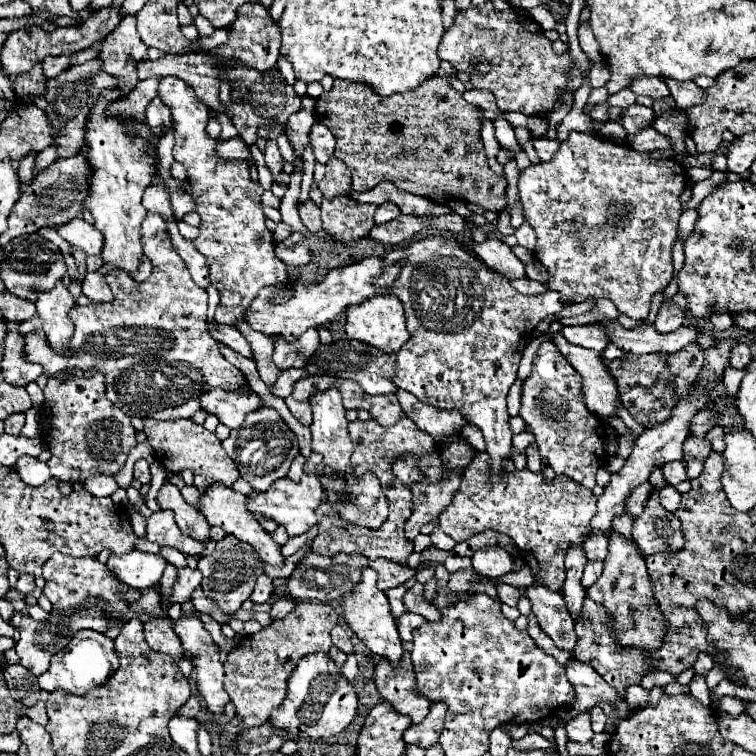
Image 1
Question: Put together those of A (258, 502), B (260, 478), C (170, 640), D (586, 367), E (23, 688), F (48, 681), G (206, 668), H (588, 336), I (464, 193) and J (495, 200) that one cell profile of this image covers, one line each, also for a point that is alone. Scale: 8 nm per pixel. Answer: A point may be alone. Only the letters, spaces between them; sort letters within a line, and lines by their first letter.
A
B
C
D
E
F
G
H
I J

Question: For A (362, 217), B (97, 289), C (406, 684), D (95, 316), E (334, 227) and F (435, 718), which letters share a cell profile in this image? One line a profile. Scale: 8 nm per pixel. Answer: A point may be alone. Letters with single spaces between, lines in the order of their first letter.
A E
B
C
D
F

